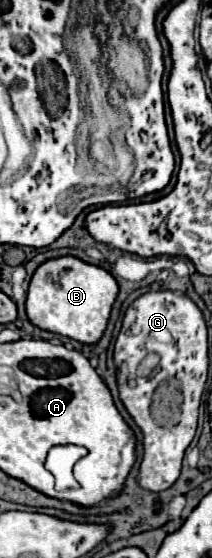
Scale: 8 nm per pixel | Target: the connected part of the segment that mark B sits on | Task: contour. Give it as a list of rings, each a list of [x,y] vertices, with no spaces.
[[[77,257],[51,259],[35,271],[29,283],[27,317],[43,331],[51,331],[85,345],[95,345],[107,329],[117,293],[117,281],[105,269],[83,263]]]

